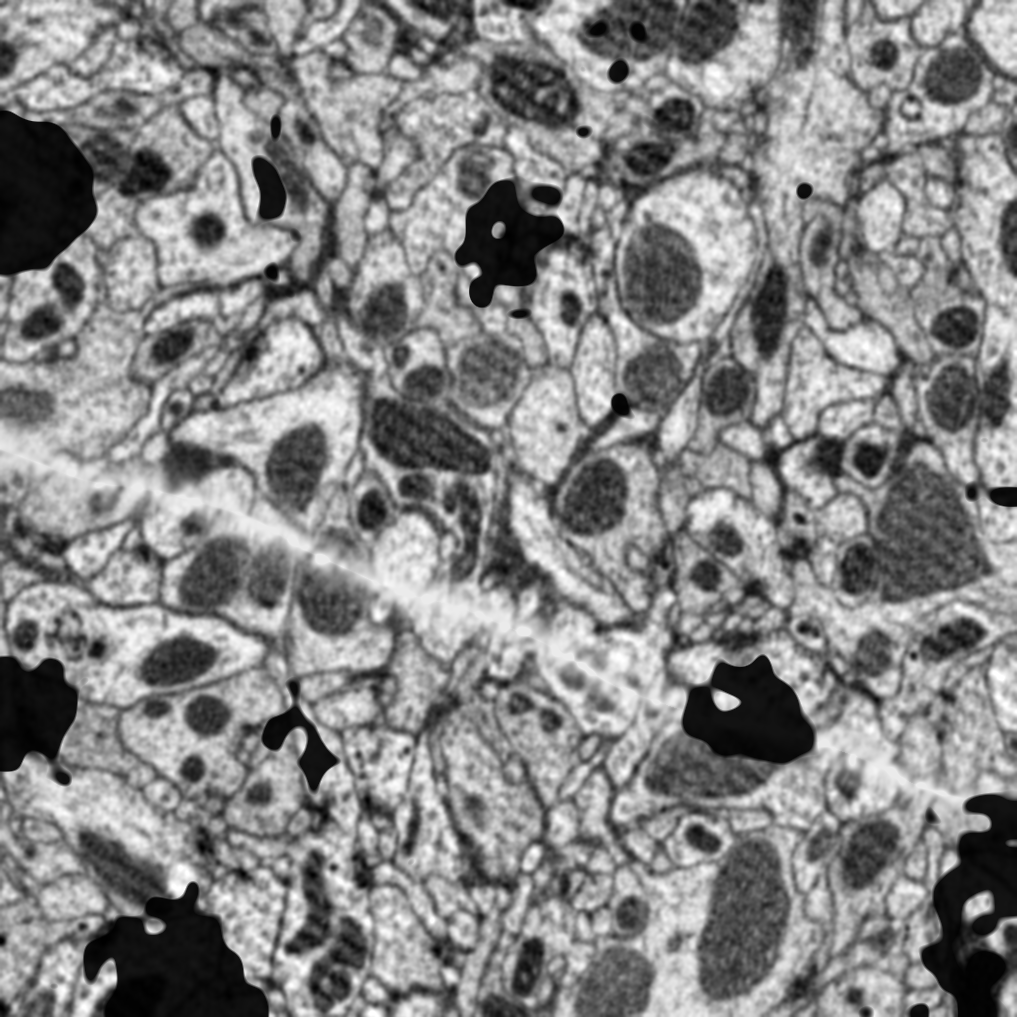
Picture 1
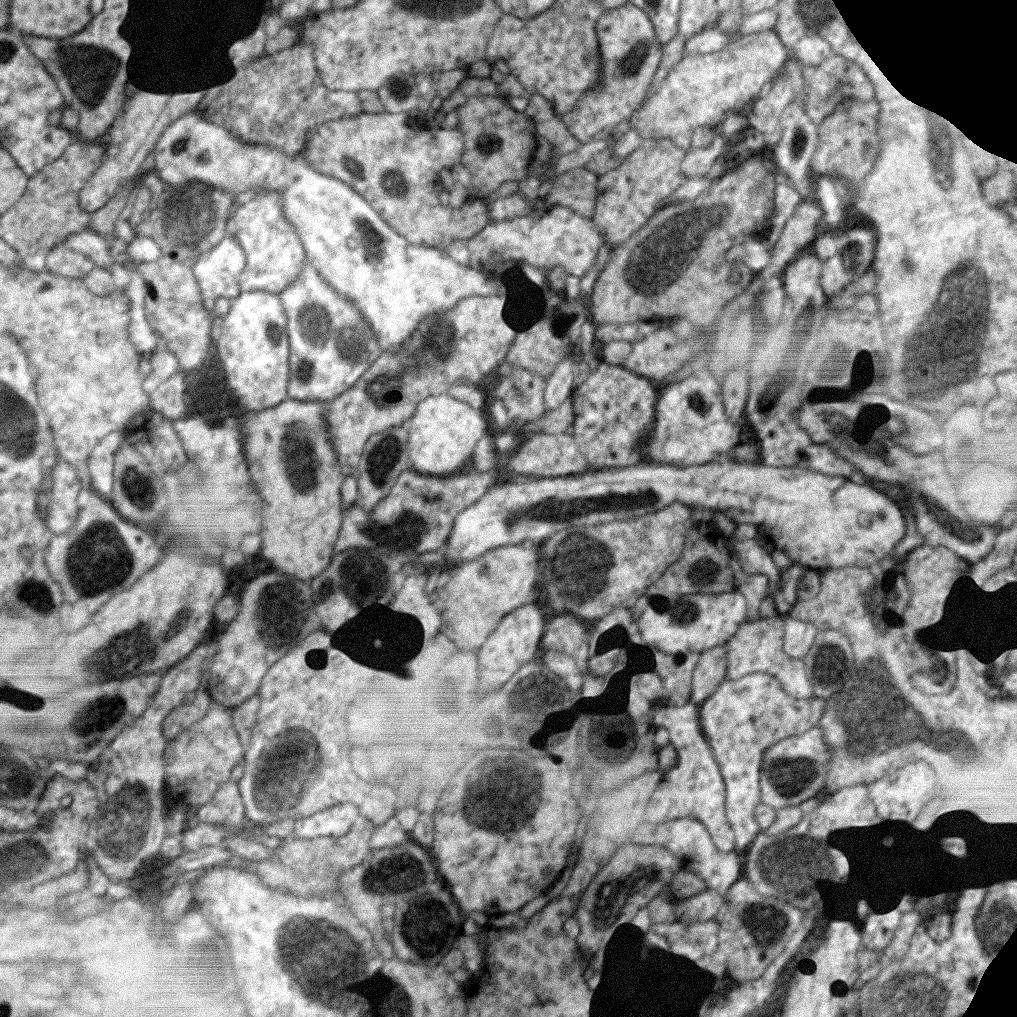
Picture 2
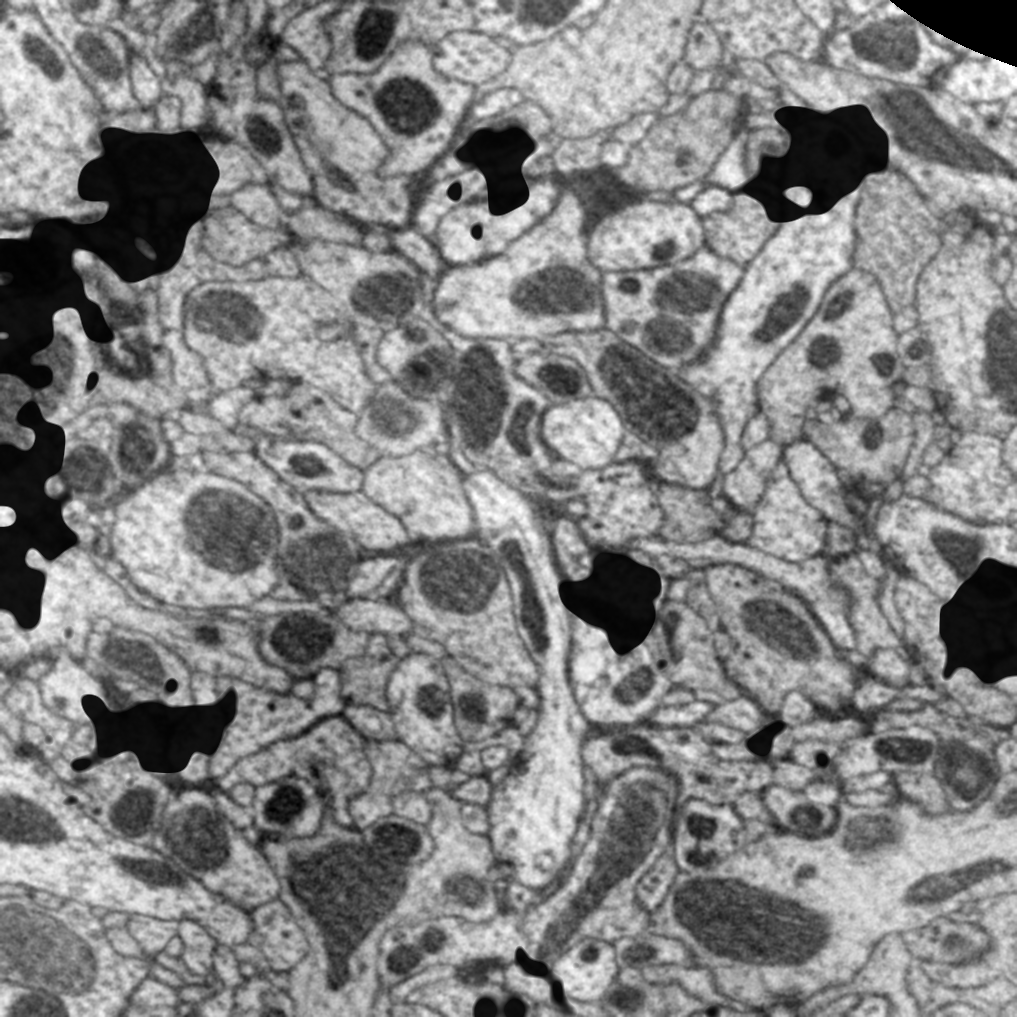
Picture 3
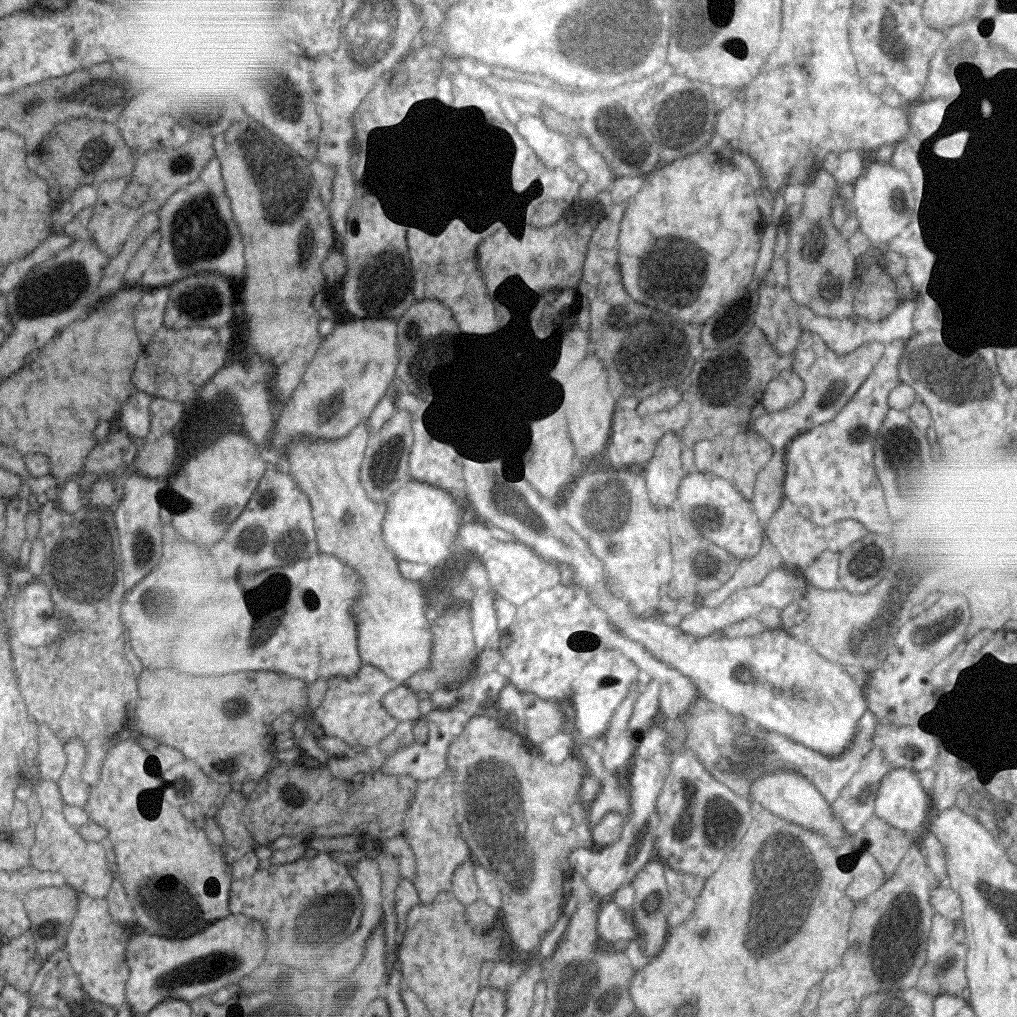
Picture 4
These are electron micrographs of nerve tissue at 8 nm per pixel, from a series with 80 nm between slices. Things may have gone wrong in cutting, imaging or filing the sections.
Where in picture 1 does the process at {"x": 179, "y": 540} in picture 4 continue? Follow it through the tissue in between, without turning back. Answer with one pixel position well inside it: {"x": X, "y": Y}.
{"x": 130, "y": 579}

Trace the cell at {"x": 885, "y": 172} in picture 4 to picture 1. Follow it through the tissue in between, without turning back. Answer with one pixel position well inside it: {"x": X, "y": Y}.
{"x": 880, "y": 213}

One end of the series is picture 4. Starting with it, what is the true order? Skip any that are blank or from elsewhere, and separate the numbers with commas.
4, 2, 3, 1

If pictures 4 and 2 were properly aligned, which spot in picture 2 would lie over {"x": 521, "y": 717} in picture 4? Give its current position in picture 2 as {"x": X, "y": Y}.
{"x": 638, "y": 345}

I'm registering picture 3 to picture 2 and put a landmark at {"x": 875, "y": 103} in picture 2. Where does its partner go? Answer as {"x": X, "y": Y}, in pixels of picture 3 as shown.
{"x": 955, "y": 823}

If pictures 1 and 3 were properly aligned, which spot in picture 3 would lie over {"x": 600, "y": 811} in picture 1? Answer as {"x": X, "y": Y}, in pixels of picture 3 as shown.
{"x": 732, "y": 742}

